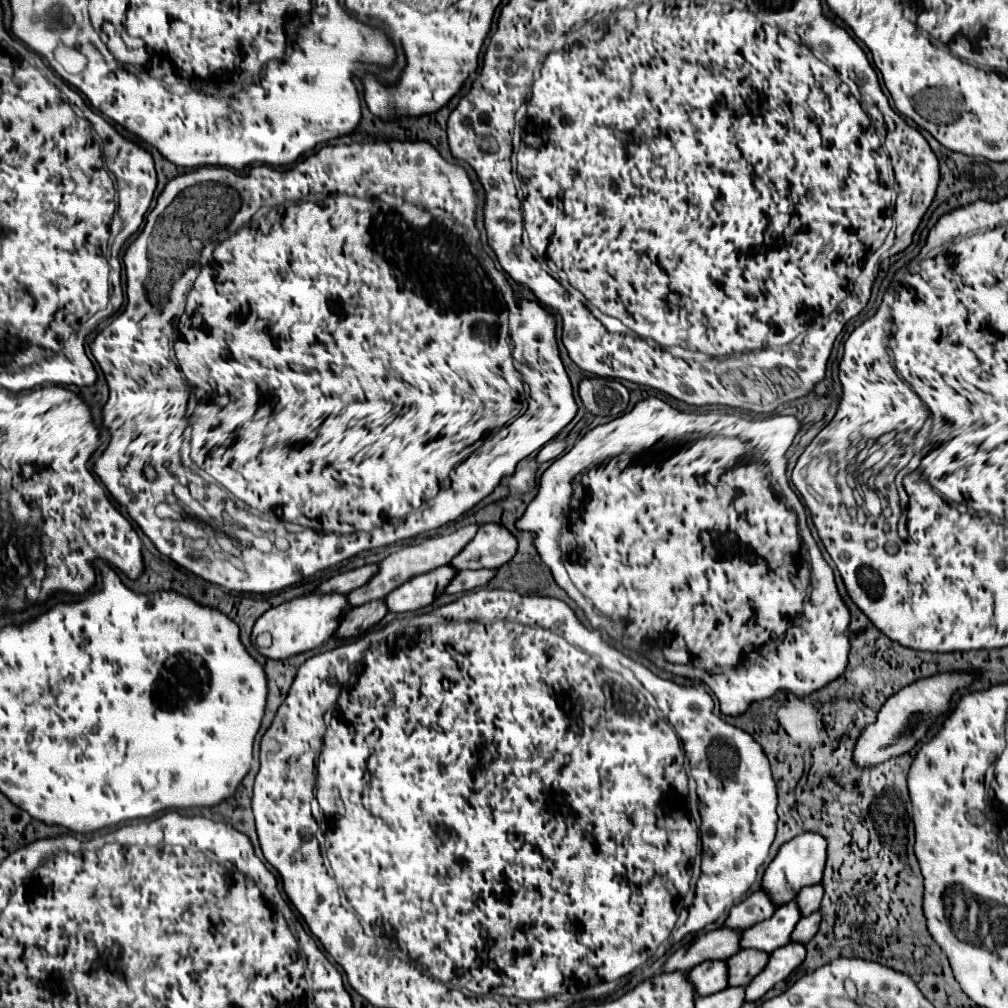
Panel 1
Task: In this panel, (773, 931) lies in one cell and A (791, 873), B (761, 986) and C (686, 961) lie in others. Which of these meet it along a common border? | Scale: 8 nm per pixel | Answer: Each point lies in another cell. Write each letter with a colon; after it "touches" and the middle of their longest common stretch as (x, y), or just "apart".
A: touches (785, 903)
B: touches (779, 947)
C: touches (738, 940)

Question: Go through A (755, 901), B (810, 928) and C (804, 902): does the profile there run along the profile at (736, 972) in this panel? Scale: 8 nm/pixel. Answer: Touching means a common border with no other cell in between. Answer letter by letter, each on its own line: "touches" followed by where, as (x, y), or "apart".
A: apart
B: apart
C: apart

